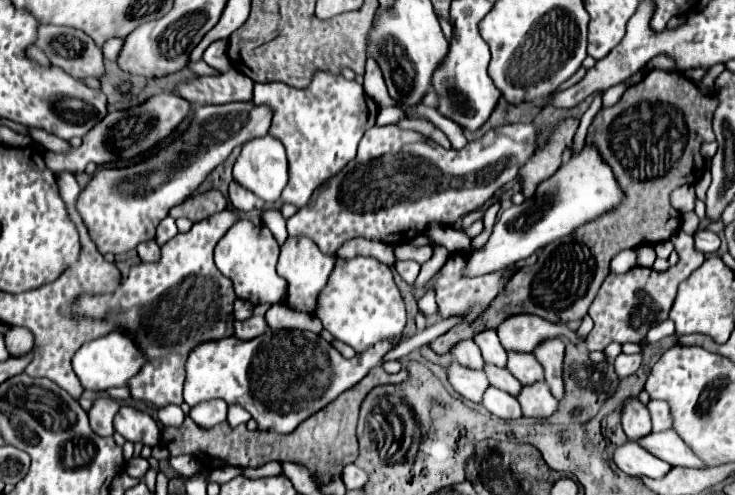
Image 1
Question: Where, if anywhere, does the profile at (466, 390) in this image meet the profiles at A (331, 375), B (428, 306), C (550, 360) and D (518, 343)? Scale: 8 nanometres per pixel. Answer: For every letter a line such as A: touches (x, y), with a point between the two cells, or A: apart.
A: apart
B: apart
C: apart
D: apart

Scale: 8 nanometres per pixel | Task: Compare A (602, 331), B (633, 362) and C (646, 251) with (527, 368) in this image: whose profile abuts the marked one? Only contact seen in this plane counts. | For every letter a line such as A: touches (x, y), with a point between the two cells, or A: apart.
A: apart
B: apart
C: apart

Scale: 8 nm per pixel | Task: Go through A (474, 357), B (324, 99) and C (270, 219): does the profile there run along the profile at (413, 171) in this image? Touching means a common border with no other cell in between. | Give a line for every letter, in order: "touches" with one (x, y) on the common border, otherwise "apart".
A: apart
B: touches (339, 170)
C: touches (287, 229)

